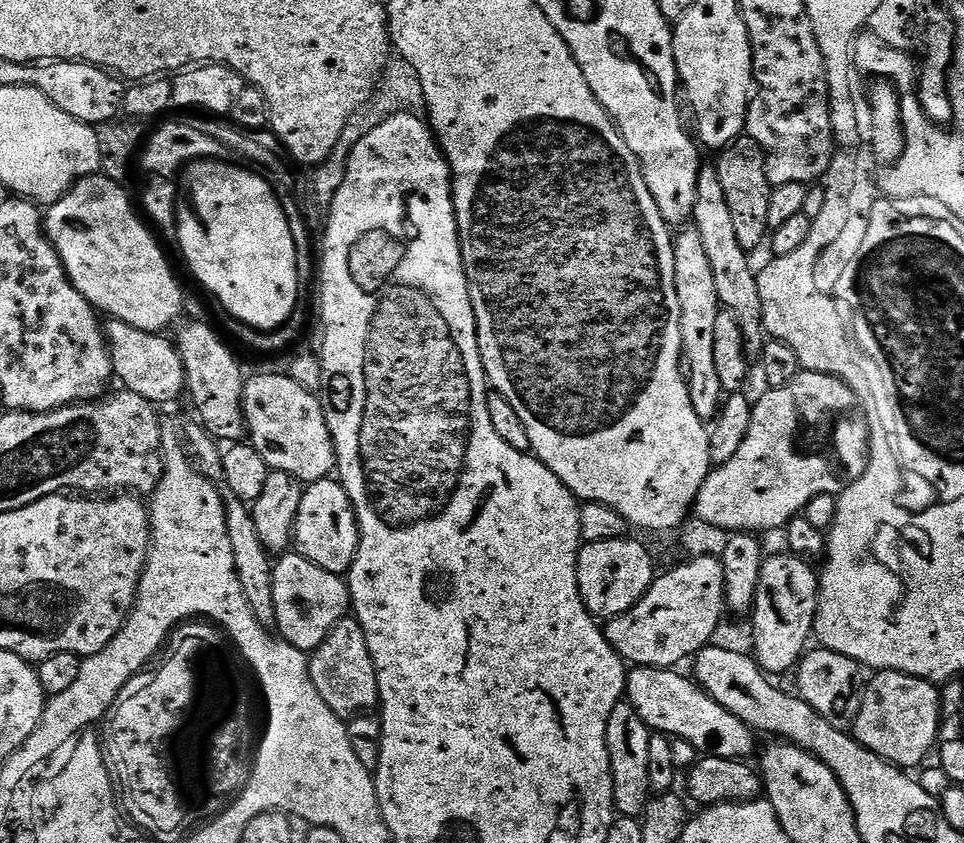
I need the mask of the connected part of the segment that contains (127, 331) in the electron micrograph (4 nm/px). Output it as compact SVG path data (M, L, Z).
M113 319L107 321L106 335L112 371L115 379L124 383L121 385L127 391L138 394L157 406L163 406L185 395L186 383L180 351L169 337L167 340L167 335L138 330L126 322Z

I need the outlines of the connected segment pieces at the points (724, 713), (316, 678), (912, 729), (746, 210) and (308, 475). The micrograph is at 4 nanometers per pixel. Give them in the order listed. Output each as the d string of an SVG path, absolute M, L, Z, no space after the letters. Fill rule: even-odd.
M633 667L626 676L626 700L627 703L638 710L642 722L652 729L653 733L663 734L669 738L676 737L692 743L700 754L717 756L718 758L730 758L731 760L744 760L756 748L757 737L753 729L747 724L743 724L730 710L718 706L714 698L710 698L708 693L696 683L695 679L679 676L679 671L667 668L637 668Z
M345 618L330 630L328 637L317 646L309 659L309 674L314 687L326 706L341 718L367 713L380 704L380 687L370 646L366 646L364 627L354 618Z
M876 672L867 681L864 689L862 710L854 725L854 735L857 742L876 756L881 756L890 764L901 770L913 770L928 756L928 751L938 744L936 735L940 732L942 721L941 689L931 680L923 680L921 676L911 676L905 672Z
M747 134L741 135L739 140L733 140L719 153L719 156L720 161L716 160L714 164L718 181L722 184L726 203L730 208L731 221L734 222L738 243L747 253L750 253L766 240L770 232L768 215L773 186L766 174L766 156L762 146L758 146L758 142L754 142Z
M249 375L244 382L244 423L247 439L256 447L258 454L266 458L271 471L285 472L302 482L322 480L333 475L338 463L336 448L324 417L324 405L317 393L304 389L286 376Z

